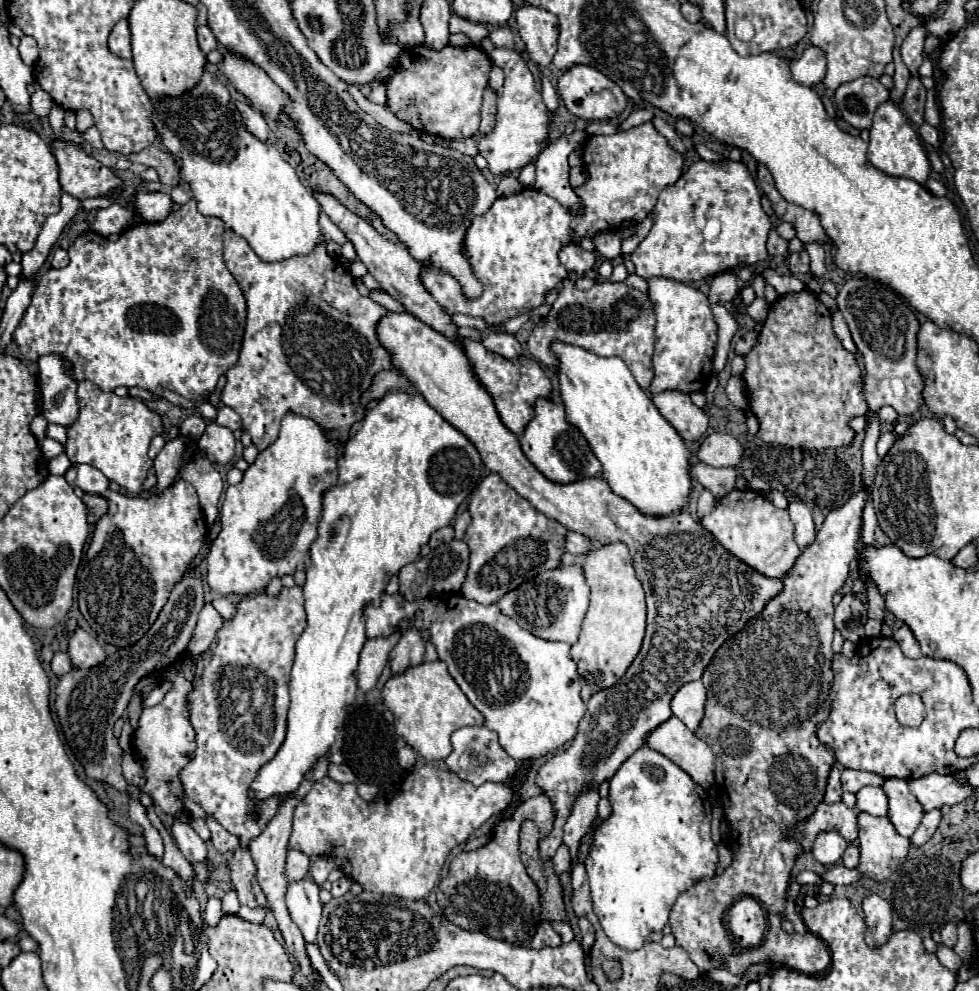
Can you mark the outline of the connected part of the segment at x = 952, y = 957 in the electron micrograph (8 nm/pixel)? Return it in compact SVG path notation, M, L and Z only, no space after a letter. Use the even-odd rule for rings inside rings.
M936 932L936 936L932 936L934 938L934 942L936 942L936 958L940 960L940 964L944 964L948 970L952 970L952 972L958 972L960 970L960 966L962 966L962 960L958 958L958 954L952 950L952 948L948 948L948 946L944 946L944 942L942 942L942 938L940 938L940 934Z

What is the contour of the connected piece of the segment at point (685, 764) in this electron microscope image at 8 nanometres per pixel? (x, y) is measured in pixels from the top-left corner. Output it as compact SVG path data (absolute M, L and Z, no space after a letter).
M676 716L660 724L660 728L648 736L648 746L668 756L704 790L710 790L714 786L716 756L712 748L696 738L694 732L690 732Z

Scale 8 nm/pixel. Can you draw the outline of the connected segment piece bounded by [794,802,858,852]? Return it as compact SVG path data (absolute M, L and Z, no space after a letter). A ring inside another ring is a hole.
M820 802L816 812L804 822L796 826L794 836L802 842L804 852L810 850L812 840L816 838L816 832L834 830L840 836L844 836L848 842L854 842L858 838L858 810L850 810L842 802L826 804Z

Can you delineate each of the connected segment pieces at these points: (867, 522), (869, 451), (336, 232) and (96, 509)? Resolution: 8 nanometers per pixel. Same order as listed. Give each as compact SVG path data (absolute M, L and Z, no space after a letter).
M868 500L868 504L866 504L866 508L864 508L864 514L862 514L862 518L864 518L864 528L862 528L862 548L866 548L866 546L874 546L874 530L876 530L876 514L874 514L874 508L872 508L872 502Z
M874 414L872 424L866 428L866 438L864 438L864 446L862 446L862 462L864 462L862 482L864 482L864 486L868 486L868 492L870 492L870 486L872 486L872 480L874 480L874 470L876 470L876 464L878 464L878 454L876 454L878 436L872 436L872 432L878 432L876 414Z
M322 212L320 214L320 226L324 228L324 234L328 236L328 238L332 238L334 242L338 242L338 244L344 244L346 242L346 236L344 236L344 232Z
M84 494L82 500L88 504L88 524L94 526L108 512L108 500L98 494Z

